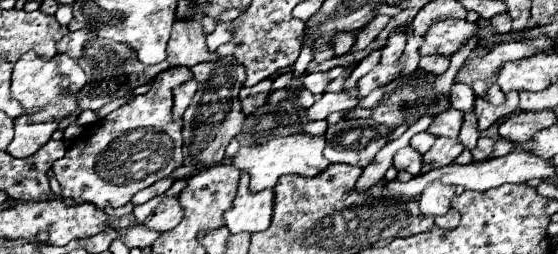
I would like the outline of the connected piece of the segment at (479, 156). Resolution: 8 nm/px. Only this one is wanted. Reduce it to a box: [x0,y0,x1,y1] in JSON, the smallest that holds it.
[473,138,493,160]

